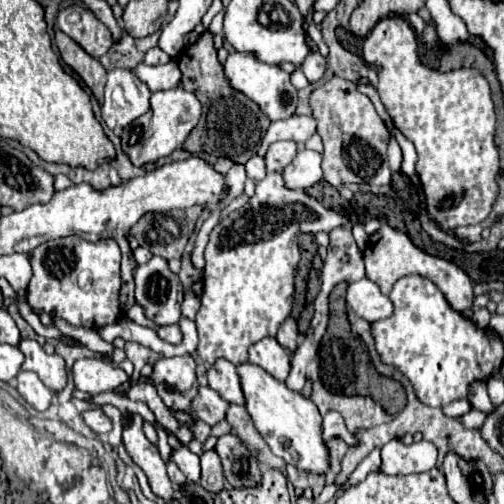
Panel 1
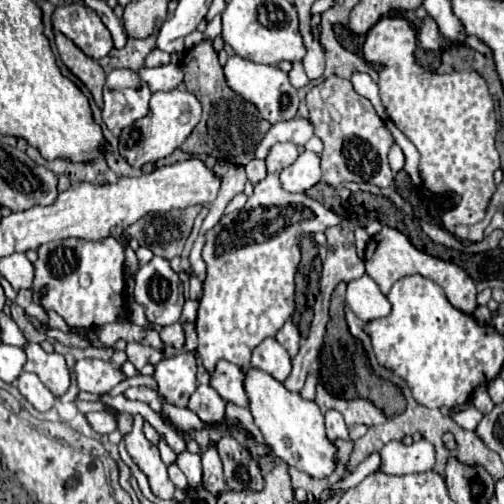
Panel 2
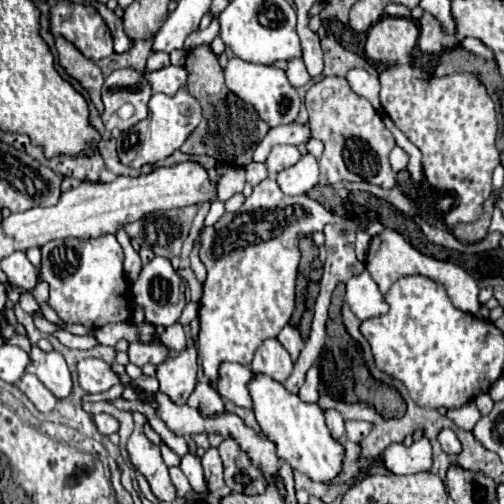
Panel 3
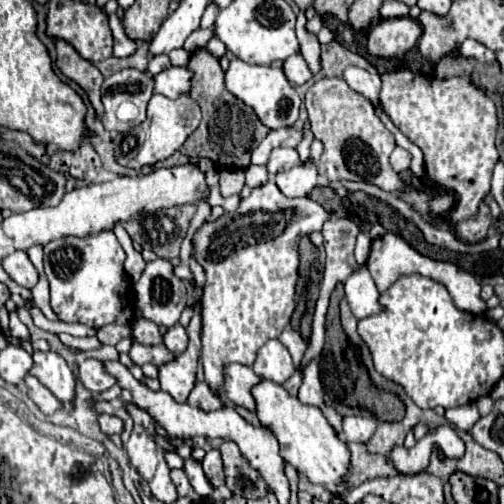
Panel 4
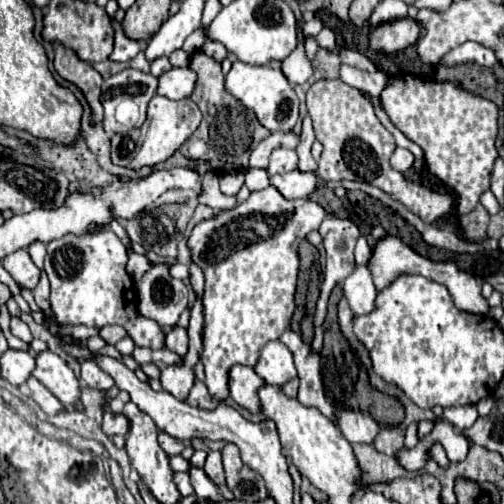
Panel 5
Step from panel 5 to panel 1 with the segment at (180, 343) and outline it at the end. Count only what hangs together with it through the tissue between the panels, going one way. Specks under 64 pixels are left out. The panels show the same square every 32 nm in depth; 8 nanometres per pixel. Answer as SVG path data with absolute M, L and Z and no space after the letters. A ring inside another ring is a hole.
M178 324L160 326L160 328L158 328L158 336L160 336L164 342L170 342L170 344L180 344L180 342L182 342L182 332L180 332L180 326L178 326Z

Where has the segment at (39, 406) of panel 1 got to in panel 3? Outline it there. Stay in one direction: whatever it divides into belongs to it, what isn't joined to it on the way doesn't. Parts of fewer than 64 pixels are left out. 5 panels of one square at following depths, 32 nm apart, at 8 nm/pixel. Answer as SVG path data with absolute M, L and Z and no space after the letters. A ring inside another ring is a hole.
M24 374L22 380L20 380L20 384L18 384L18 388L20 388L20 390L34 402L34 406L36 406L40 412L44 412L44 414L52 412L52 410L56 408L56 404L58 404L58 398L56 398L34 374Z

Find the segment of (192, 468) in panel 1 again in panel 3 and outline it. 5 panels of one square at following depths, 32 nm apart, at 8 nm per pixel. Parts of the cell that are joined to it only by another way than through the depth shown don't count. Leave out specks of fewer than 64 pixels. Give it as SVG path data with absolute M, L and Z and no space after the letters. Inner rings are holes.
M194 454L182 456L180 468L182 468L182 472L186 474L186 478L190 480L194 492L198 492L198 494L208 492L208 484L206 484L206 480L204 480L204 472L202 472L202 464L200 464L200 458L198 458L198 456L194 456Z

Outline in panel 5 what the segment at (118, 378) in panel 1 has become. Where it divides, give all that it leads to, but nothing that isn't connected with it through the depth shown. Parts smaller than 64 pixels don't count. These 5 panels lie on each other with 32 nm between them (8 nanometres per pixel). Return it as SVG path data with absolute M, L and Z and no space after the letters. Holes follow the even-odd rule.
M92 360L82 362L82 374L80 374L82 382L88 388L98 388L98 390L110 390L114 386L114 380Z

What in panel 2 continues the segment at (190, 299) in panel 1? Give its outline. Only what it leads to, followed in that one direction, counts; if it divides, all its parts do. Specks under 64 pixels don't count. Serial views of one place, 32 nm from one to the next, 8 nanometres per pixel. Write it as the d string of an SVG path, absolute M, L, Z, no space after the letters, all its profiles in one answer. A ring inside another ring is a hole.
M186 300L180 322L194 322L196 320L196 312L198 312L198 302L196 300Z

